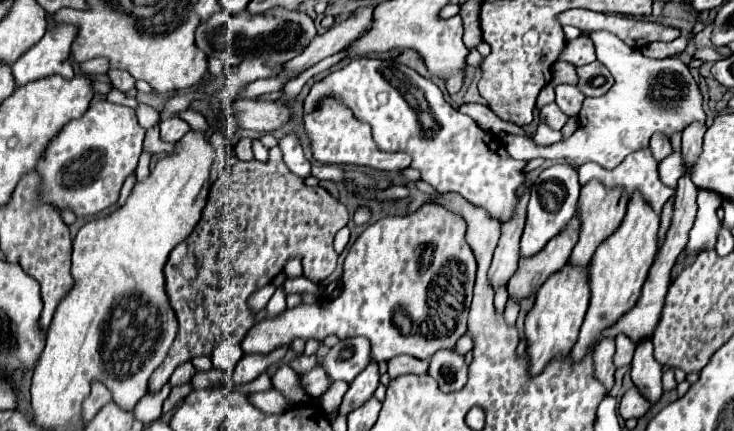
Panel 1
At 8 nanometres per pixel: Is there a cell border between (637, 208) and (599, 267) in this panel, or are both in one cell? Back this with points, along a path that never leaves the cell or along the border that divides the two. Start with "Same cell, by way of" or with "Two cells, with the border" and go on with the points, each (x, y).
Same cell, by way of (603, 257)

